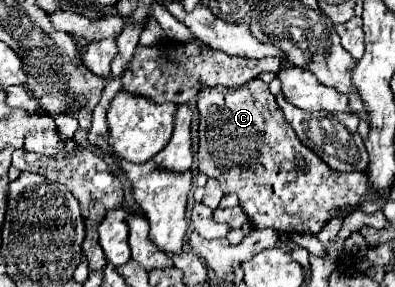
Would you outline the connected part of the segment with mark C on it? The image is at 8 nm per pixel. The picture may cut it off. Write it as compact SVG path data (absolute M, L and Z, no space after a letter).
M257 78L255 82L245 82L241 88L227 92L225 88L205 88L197 96L197 108L201 118L197 152L199 170L209 178L215 178L225 194L235 192L239 196L239 206L245 210L257 230L273 228L281 234L319 234L323 226L339 214L339 210L345 218L361 204L367 176L363 172L335 172L315 152L305 148L295 136L293 128L285 122L283 112L279 112L279 106L263 80Z

